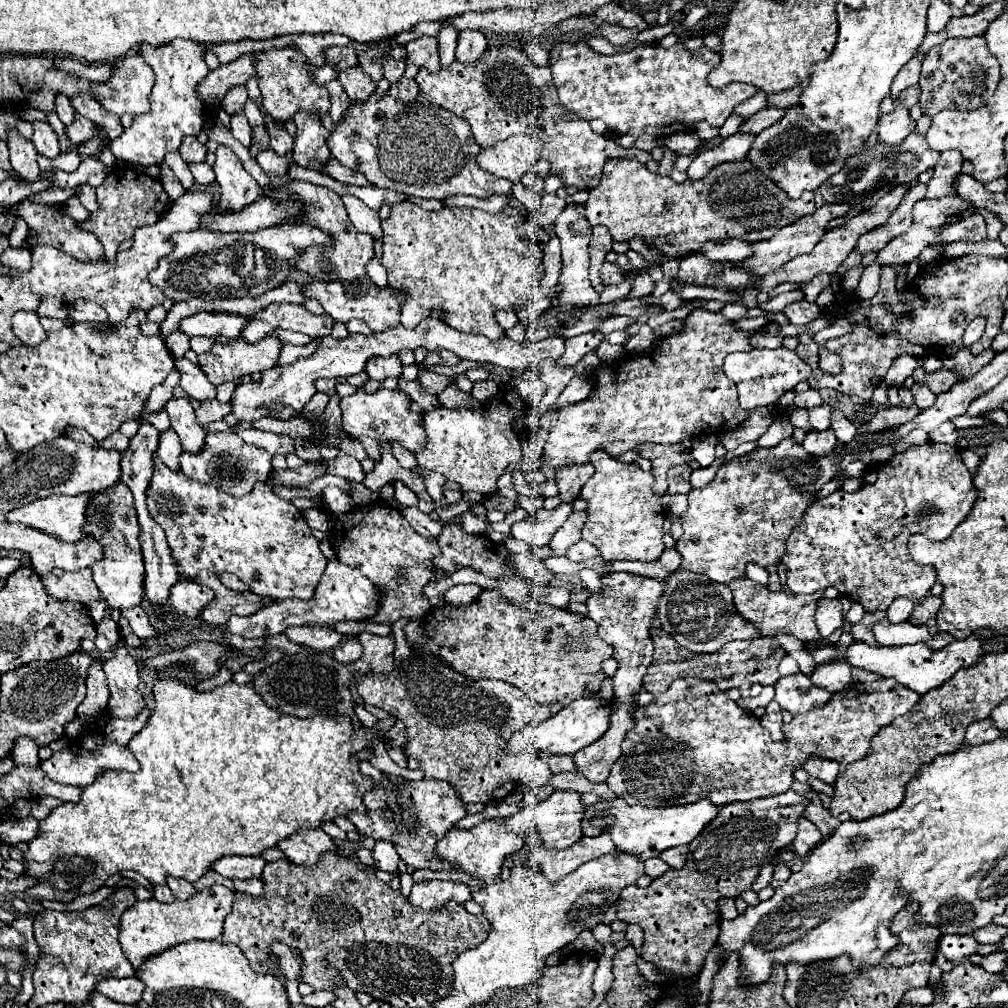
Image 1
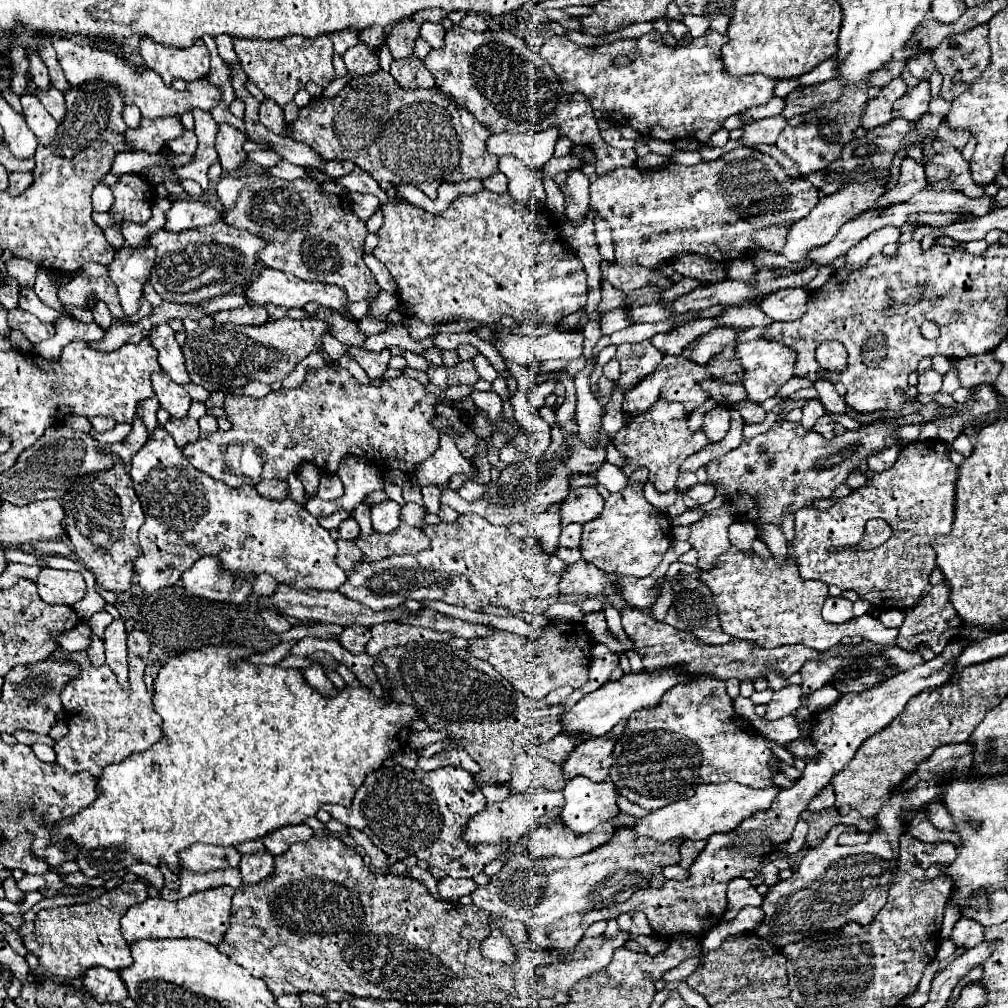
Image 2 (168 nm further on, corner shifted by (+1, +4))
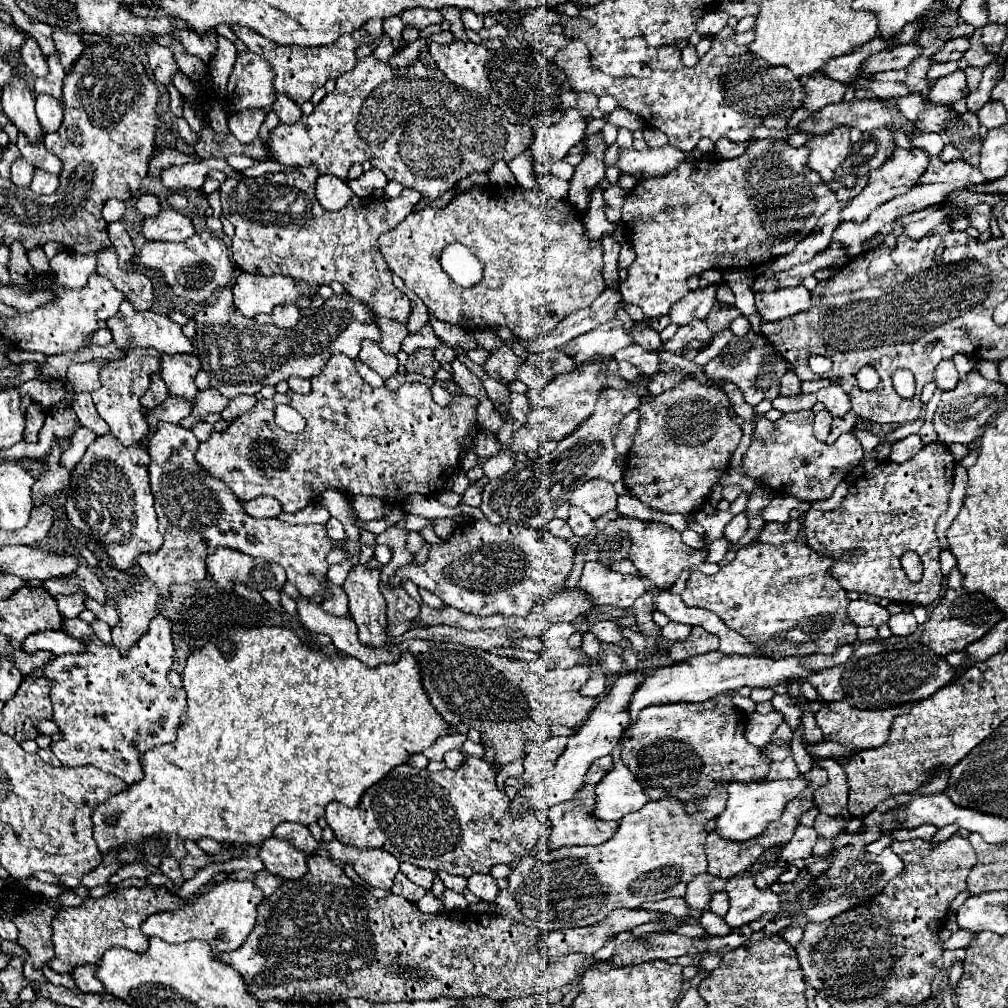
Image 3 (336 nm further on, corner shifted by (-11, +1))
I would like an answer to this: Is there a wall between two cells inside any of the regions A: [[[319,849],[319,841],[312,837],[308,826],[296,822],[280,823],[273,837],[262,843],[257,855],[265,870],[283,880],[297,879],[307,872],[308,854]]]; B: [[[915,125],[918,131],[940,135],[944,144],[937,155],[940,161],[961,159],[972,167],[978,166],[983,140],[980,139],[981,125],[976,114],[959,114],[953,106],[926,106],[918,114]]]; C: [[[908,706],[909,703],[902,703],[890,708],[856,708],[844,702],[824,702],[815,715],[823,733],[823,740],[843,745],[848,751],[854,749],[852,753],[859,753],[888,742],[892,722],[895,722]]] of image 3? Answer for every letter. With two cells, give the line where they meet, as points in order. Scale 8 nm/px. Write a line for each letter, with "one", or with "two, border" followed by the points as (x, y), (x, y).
A: two, border (273, 836), (289, 842), (307, 854)
B: one
C: one

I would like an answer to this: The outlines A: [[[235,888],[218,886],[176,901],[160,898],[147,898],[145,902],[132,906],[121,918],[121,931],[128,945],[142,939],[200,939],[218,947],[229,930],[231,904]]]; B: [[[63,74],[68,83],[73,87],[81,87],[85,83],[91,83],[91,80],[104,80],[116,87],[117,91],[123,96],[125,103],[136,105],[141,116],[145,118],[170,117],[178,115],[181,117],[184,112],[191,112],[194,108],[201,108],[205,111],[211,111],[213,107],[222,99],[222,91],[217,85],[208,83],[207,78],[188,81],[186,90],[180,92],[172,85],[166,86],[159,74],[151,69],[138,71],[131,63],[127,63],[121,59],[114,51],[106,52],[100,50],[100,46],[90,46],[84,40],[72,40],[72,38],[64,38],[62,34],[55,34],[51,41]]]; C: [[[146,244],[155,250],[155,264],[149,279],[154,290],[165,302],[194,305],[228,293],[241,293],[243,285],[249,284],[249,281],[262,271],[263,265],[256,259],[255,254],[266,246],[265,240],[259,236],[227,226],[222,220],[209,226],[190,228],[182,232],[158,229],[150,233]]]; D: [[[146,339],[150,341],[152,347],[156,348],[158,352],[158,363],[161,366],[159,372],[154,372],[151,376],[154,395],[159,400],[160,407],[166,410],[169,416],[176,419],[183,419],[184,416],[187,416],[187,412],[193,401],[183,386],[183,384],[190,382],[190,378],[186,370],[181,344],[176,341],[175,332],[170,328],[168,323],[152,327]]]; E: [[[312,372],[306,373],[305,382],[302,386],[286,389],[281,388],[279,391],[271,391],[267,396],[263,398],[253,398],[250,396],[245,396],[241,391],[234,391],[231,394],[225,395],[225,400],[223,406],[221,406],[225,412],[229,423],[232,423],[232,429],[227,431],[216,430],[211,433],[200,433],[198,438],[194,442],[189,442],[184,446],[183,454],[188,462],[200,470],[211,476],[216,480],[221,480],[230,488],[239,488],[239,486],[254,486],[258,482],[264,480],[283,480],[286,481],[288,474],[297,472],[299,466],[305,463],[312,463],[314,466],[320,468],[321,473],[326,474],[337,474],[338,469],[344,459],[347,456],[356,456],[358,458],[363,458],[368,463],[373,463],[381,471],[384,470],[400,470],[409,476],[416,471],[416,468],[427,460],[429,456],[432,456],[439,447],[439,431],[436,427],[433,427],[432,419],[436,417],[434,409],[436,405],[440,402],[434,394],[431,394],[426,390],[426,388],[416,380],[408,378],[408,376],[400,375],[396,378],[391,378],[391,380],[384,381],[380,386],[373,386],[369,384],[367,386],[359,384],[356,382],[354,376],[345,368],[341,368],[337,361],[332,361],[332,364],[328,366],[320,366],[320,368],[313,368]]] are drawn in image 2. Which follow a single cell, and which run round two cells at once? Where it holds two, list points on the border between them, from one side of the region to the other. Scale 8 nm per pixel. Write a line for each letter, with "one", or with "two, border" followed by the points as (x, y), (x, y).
A: one
B: one
C: one
D: two, border (160, 369), (163, 369), (176, 382), (182, 385)
E: one

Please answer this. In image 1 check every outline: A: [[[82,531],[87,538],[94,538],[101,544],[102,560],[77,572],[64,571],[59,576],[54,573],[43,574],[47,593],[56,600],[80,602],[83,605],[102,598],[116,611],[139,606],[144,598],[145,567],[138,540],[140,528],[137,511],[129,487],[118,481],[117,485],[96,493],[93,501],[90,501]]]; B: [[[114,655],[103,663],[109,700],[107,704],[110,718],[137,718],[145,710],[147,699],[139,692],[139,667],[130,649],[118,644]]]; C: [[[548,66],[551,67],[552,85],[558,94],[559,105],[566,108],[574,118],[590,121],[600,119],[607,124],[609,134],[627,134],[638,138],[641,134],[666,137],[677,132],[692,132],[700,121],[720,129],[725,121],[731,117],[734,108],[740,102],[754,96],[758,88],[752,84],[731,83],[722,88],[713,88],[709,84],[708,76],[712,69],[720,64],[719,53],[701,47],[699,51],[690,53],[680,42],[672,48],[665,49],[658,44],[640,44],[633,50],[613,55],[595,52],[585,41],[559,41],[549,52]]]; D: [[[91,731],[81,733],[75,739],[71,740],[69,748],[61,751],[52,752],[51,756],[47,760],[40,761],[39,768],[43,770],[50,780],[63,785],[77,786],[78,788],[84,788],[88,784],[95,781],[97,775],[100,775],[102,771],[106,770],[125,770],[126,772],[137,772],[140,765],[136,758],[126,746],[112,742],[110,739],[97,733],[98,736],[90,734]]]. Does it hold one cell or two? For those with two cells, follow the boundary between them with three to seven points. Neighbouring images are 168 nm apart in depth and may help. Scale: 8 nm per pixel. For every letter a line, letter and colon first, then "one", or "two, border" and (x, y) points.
A: two, border (90, 568), (92, 580), (101, 597)
B: one
C: one
D: one

